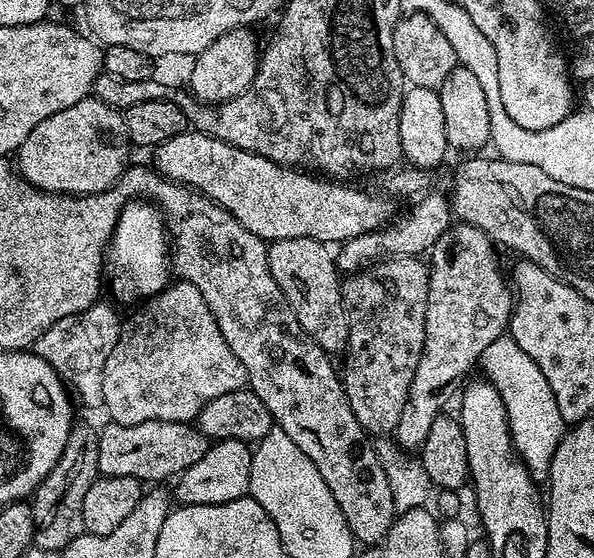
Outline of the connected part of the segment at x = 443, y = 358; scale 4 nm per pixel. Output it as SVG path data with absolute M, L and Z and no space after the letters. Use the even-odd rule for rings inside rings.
M462 222L444 231L431 249L433 263L429 273L423 353L411 381L409 403L403 405L403 417L399 417L395 432L402 452L416 452L423 441L427 441L431 421L435 421L444 408L441 406L445 399L437 394L456 379L463 378L472 367L476 368L482 349L508 332L515 292L506 272L505 275L501 272L496 250L493 238L483 233L483 229Z

